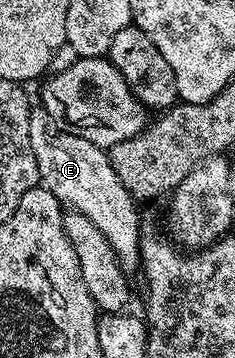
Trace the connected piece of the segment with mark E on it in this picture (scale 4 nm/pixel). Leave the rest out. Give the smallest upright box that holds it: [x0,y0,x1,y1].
[30,108,142,271]

